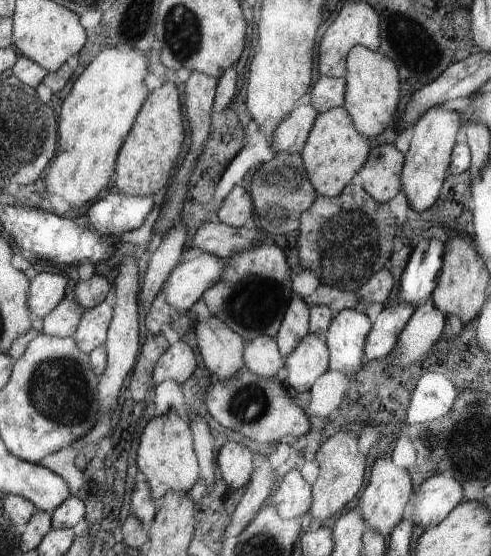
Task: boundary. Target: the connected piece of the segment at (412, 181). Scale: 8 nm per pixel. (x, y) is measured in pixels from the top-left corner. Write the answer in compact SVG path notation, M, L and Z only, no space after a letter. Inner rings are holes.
M438 107L426 111L412 127L412 139L408 145L408 151L404 153L404 167L400 173L400 181L402 181L402 193L406 195L408 207L416 213L424 213L436 199L438 199L438 191L440 185L448 175L460 175L464 171L470 169L470 147L464 143L464 139L454 145L454 137L458 131L458 125L462 125L458 113L454 111L442 111ZM452 149L452 155L450 155ZM448 157L450 157L450 165L448 165Z

